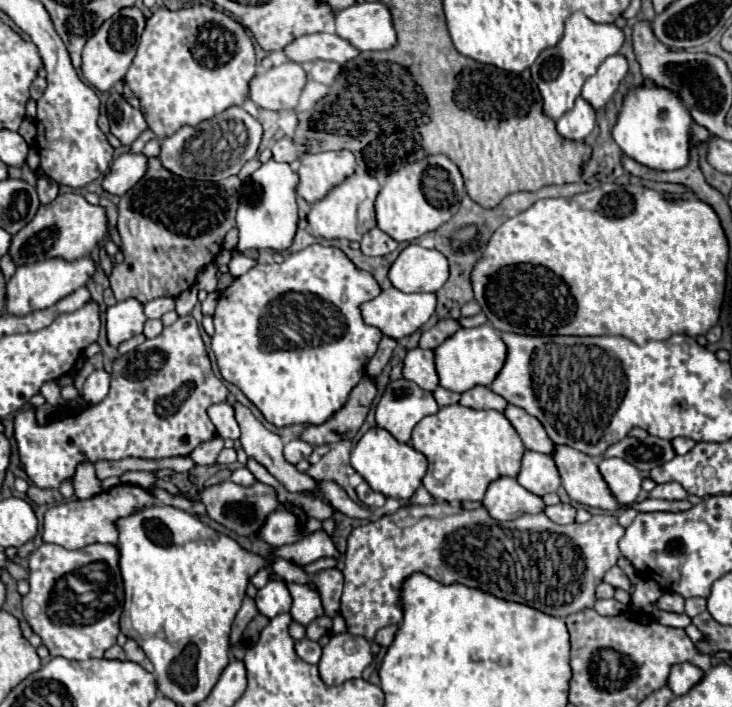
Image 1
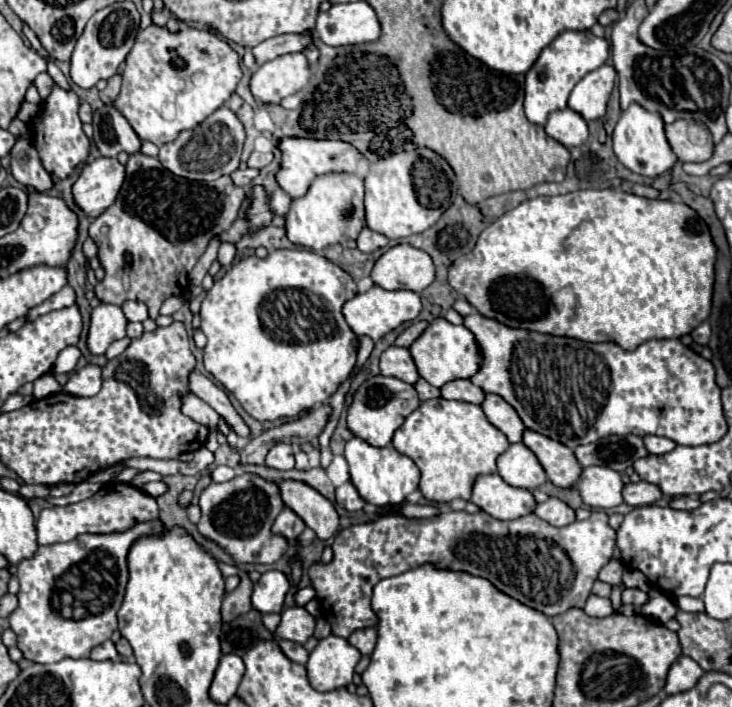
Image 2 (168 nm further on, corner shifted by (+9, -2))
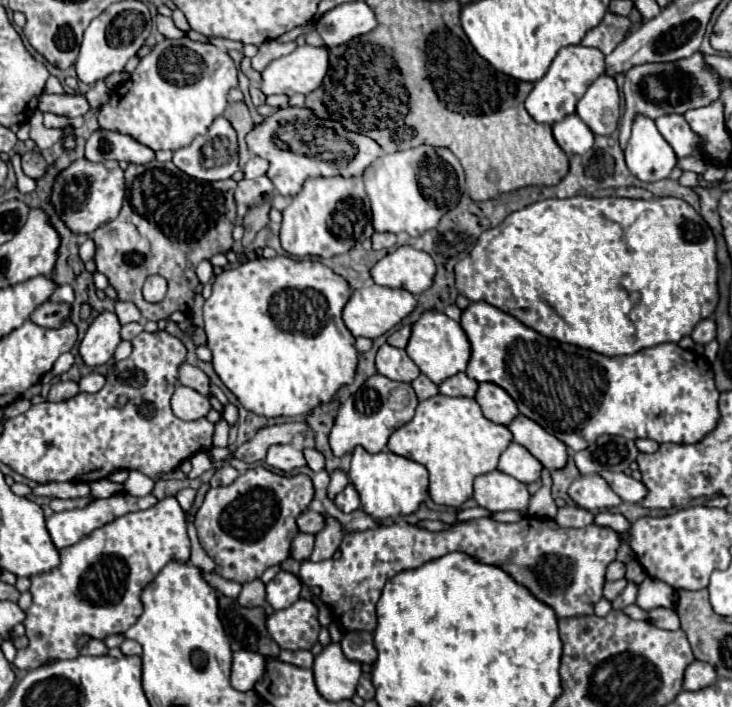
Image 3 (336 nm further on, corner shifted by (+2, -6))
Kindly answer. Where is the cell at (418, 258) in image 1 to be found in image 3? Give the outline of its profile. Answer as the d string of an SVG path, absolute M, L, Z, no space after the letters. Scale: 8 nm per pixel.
M399 246L393 254L389 252L371 268L371 278L375 284L403 288L411 294L425 292L433 282L433 274L433 258L413 246Z

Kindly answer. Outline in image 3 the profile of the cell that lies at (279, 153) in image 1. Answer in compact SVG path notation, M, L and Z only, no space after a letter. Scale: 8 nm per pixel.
M253 156L253 158L243 166L243 172L245 172L245 178L259 178L259 176L265 174L267 168L269 168L269 162L265 162L263 158Z

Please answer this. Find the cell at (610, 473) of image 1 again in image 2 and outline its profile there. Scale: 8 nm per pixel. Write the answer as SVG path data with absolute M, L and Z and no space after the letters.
M588 466L584 468L576 484L582 500L592 508L616 508L622 500L624 480L622 474L610 470L608 466Z

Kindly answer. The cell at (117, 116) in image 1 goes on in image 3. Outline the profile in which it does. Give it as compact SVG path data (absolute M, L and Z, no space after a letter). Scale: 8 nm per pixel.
M97 130L85 144L85 158L91 162L125 160L131 164L147 164L155 158L155 152L125 134Z

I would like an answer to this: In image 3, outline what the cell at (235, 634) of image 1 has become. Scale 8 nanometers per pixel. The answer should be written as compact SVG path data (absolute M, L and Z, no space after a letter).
M253 580L247 582L237 598L241 602L241 606L263 606L265 604L265 584L261 580Z

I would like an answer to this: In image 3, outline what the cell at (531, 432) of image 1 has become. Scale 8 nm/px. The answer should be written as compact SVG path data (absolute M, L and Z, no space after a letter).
M481 382L475 392L475 400L479 402L485 418L503 426L507 426L519 414L515 400L493 382Z

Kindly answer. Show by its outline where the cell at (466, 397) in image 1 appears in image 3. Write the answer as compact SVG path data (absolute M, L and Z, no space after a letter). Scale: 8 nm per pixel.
M465 372L455 374L451 378L447 378L445 382L439 384L439 394L445 396L465 396L465 398L473 398L477 392L477 382L471 380Z

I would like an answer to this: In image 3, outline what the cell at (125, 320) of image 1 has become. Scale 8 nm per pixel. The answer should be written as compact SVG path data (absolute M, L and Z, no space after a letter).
M113 312L99 314L79 344L79 354L83 362L87 366L105 364L113 356L117 344L121 342L119 330L121 324L117 322L117 316Z

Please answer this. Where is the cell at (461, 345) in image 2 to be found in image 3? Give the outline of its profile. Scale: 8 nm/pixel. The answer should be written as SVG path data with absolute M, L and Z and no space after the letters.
M425 310L419 316L419 320L411 326L411 336L405 346L405 352L429 380L433 380L435 384L441 384L445 378L449 378L457 372L465 372L469 356L471 356L471 344L463 332L463 328L459 326L459 322L451 320L443 312Z

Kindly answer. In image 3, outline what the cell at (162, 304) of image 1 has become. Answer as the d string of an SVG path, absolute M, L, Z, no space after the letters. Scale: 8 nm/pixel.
M117 302L115 304L115 314L117 314L121 324L139 322L141 320L141 312L137 310L137 306L133 306L133 302Z

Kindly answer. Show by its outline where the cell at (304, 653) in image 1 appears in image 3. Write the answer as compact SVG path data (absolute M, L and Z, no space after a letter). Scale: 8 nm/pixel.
M281 650L281 654L277 656L277 660L299 666L299 668L311 668L313 666L313 654L309 650Z

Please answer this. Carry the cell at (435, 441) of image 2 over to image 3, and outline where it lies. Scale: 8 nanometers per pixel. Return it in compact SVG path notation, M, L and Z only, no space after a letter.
M435 394L419 402L413 420L389 436L387 448L393 454L407 456L429 470L429 494L435 504L459 508L473 496L475 476L495 470L501 452L511 444L511 440L513 436L507 426L487 420L473 398Z

